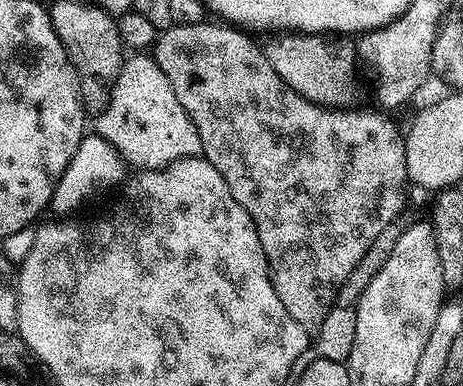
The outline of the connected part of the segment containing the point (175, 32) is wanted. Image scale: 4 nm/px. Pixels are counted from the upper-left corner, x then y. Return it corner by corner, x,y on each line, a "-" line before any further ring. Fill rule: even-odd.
205,20
189,26
174,24
163,31
154,43
156,63
158,68
162,68
162,72
166,72
166,80
170,80
174,88
174,96
178,96
178,104
186,108
194,128
198,128
202,157
210,164
214,164
214,168
218,168
218,176
226,180
226,188
230,188
230,196
234,196
234,200
238,200
238,204
242,204
242,208
246,208
246,212
254,220
254,228
258,232
258,240
262,240
262,252
266,252
268,270
272,274
272,283
278,292
278,300
282,300
286,312
290,312
290,316
294,316
294,320
298,320
298,324
302,324
304,330
316,332
337,302
343,282
350,276
350,272
354,271
355,266
362,260
362,256
366,255
370,244
377,239
378,232
382,231
390,220
394,220
406,205
404,185
408,186
410,181
404,155
405,135
401,128
399,130
388,119
391,117
387,113
375,114
372,110
319,106
306,100
280,79
278,72
274,72
267,53
261,46
259,48
256,43
251,42
248,39
251,37
245,31
231,24
217,24
211,21

